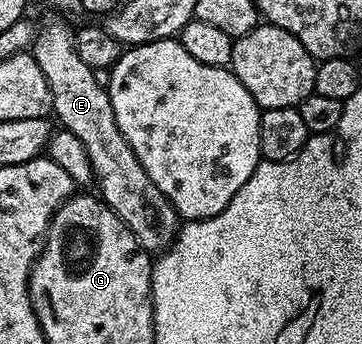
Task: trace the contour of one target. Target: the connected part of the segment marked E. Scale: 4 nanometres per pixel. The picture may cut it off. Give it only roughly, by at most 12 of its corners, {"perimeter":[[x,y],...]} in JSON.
{"perimeter":[[38,27],[31,51],[52,115],[83,142],[100,199],[146,252],[177,237],[79,58],[74,29]]}

